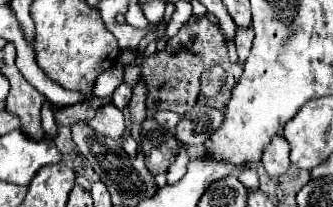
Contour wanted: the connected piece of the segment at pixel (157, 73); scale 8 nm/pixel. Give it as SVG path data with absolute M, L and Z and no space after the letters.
M191 16L163 50L153 52L143 60L141 74L149 84L149 110L171 110L177 114L189 112L193 106L209 106L223 110L231 98L231 88L241 76L243 66L231 62L221 30L205 16Z

